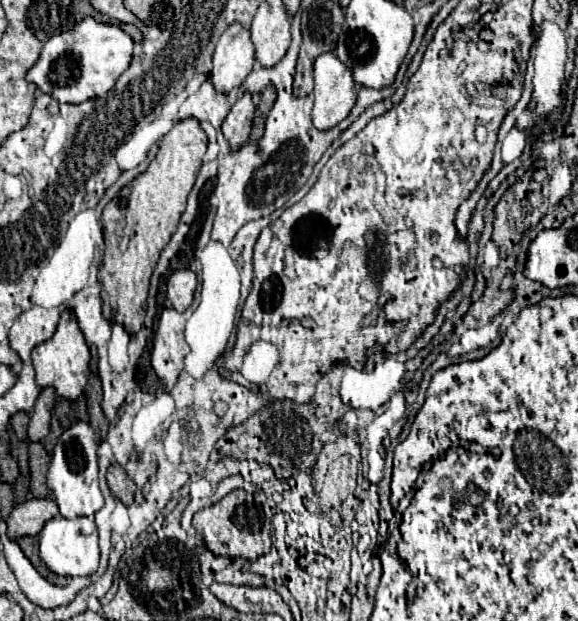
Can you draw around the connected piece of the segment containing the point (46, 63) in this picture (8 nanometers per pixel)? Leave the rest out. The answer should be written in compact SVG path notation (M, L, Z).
M88 16L72 30L52 36L44 44L38 62L26 72L26 80L58 102L80 104L88 98L104 96L114 88L118 76L130 66L132 46L134 42L124 30L112 24L100 24Z

